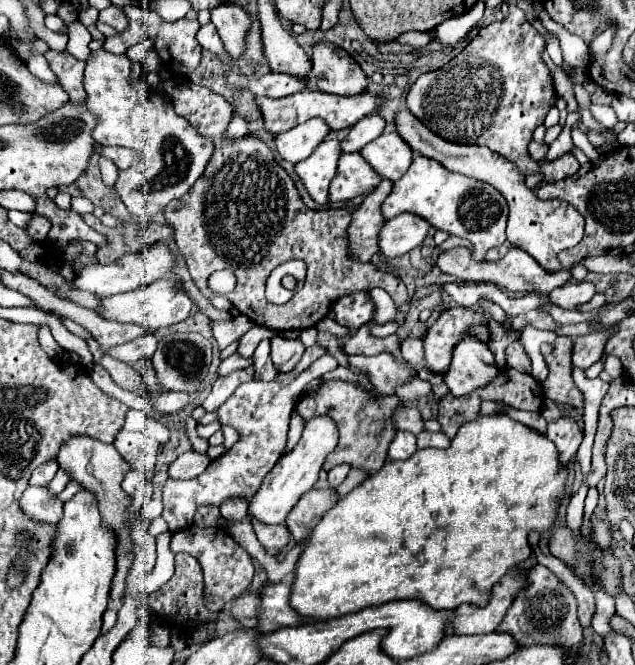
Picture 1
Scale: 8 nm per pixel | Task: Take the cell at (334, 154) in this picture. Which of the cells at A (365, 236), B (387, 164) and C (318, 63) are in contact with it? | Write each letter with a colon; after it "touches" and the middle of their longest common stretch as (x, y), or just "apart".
A: apart
B: apart
C: apart

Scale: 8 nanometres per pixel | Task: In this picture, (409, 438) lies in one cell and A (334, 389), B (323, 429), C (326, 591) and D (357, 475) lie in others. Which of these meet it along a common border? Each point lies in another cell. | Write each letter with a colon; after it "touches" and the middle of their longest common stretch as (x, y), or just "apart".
A: touches (388, 444)
B: apart
C: touches (404, 458)
D: apart

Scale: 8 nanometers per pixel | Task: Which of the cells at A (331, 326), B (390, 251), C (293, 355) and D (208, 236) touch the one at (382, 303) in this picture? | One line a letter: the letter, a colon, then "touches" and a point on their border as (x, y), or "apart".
A: apart
B: apart
C: apart
D: touches (391, 299)

